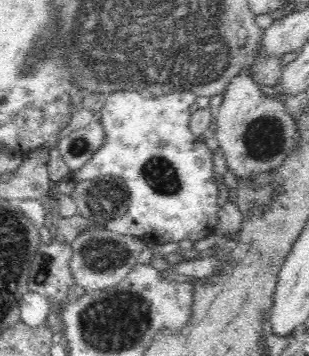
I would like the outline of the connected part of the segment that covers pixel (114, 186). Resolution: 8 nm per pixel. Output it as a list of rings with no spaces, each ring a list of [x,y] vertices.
[[[104,175],[76,184],[71,197],[77,205],[76,213],[103,228],[108,221],[122,217],[129,207],[126,183],[115,176]]]

